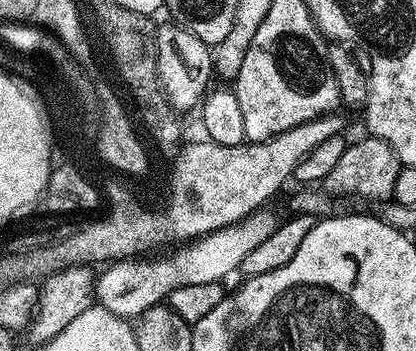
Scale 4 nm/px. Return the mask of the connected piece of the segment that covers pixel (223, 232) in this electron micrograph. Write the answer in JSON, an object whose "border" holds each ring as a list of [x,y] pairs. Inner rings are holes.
{"border":[[[249,220],[225,228],[196,239],[184,245],[175,256],[163,260],[145,260],[133,258],[114,261],[108,265],[103,274],[96,277],[94,299],[96,303],[111,314],[126,320],[138,318],[145,310],[155,304],[162,303],[170,297],[173,290],[181,286],[205,285],[208,282],[221,282],[224,277],[242,265],[243,260],[254,246],[260,232],[254,229]]]}

